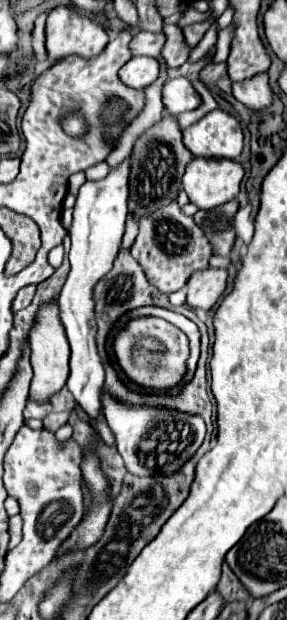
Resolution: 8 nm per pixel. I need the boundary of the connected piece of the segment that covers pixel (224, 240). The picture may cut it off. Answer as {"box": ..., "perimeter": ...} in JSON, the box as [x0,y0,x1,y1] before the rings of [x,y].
{"box":[194,199,238,255],"perimeter":[[[234,199],[218,209],[198,211],[194,215],[194,221],[202,227],[202,231],[206,233],[206,239],[210,241],[214,251],[218,251],[218,255],[228,255],[234,245],[234,239],[236,239],[234,215],[236,215],[236,211],[238,211],[238,201]]]}

